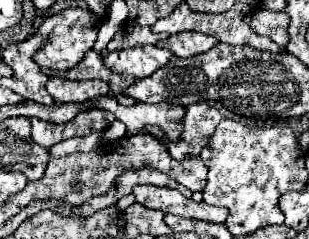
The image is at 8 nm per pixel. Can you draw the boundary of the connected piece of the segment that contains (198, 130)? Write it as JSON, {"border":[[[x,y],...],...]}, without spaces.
{"border":[[[193,103],[193,105],[185,107],[183,131],[181,131],[179,141],[169,141],[167,135],[155,125],[147,125],[143,129],[143,133],[149,133],[149,135],[157,137],[159,141],[163,141],[163,145],[167,147],[167,151],[171,153],[173,159],[185,161],[185,159],[197,157],[201,153],[201,149],[211,139],[211,133],[215,131],[215,125],[219,121],[221,121],[221,115],[213,105]]]}

